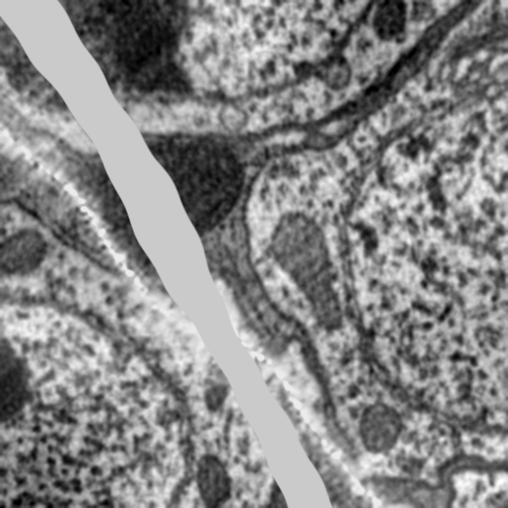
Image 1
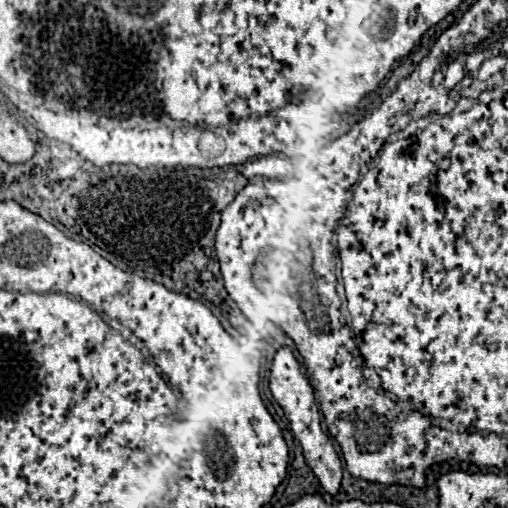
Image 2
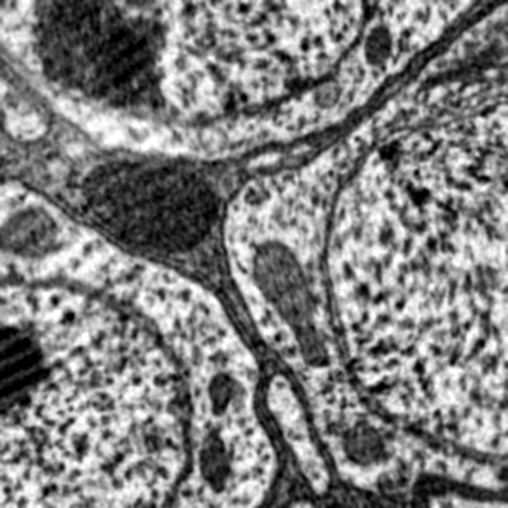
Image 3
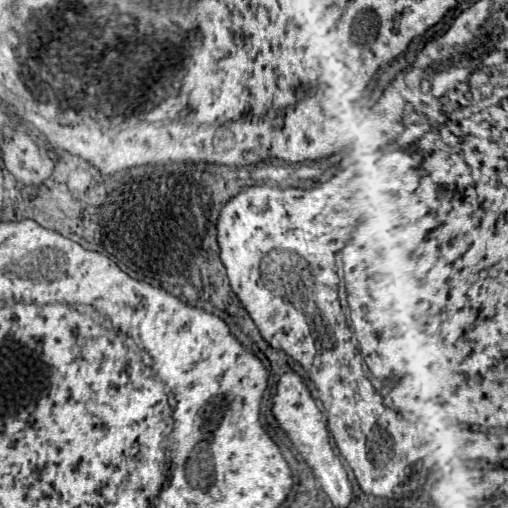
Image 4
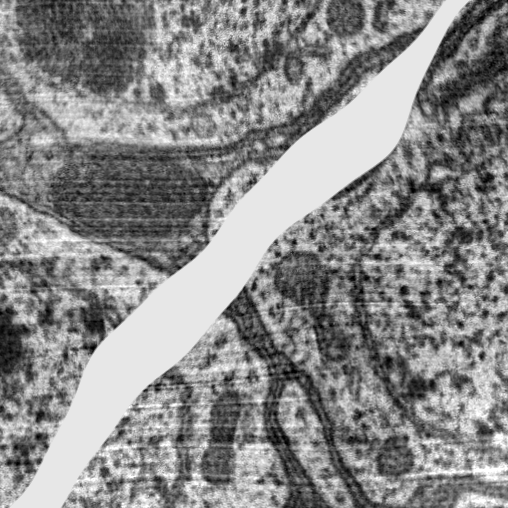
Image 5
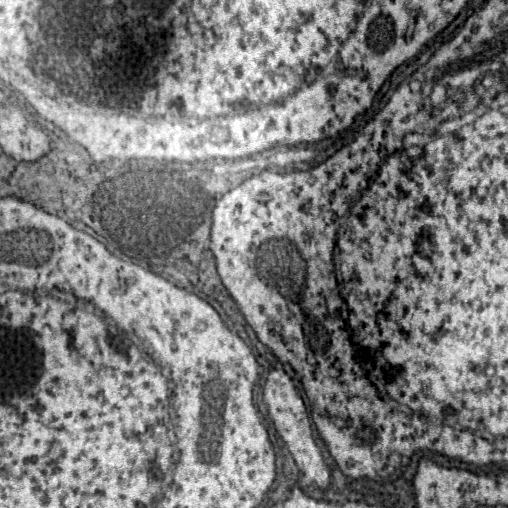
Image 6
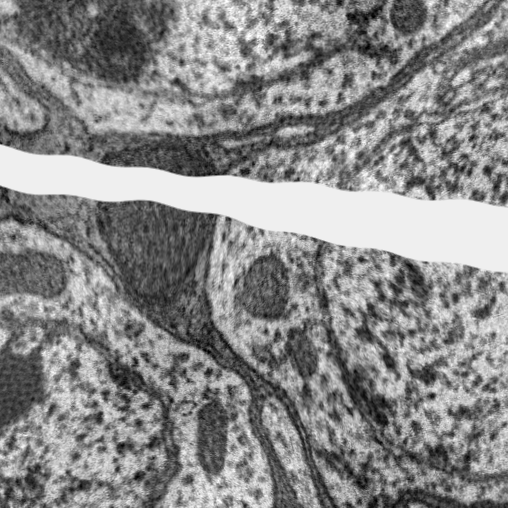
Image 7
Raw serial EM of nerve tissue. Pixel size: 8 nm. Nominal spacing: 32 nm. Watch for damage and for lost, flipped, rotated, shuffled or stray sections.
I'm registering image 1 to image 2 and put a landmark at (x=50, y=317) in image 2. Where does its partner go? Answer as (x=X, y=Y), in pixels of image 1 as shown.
(x=34, y=327)

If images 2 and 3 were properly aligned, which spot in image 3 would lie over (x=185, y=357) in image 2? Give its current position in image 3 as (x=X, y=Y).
(x=195, y=336)

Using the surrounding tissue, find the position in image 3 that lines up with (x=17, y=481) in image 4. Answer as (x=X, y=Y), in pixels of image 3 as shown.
(x=18, y=456)

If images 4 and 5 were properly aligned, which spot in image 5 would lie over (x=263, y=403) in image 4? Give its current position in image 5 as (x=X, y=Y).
(x=268, y=407)

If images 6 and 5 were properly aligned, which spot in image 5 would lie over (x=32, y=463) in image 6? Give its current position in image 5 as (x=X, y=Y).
(x=14, y=450)

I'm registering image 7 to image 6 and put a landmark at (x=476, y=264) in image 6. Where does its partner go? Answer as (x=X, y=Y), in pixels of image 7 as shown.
(x=468, y=313)

